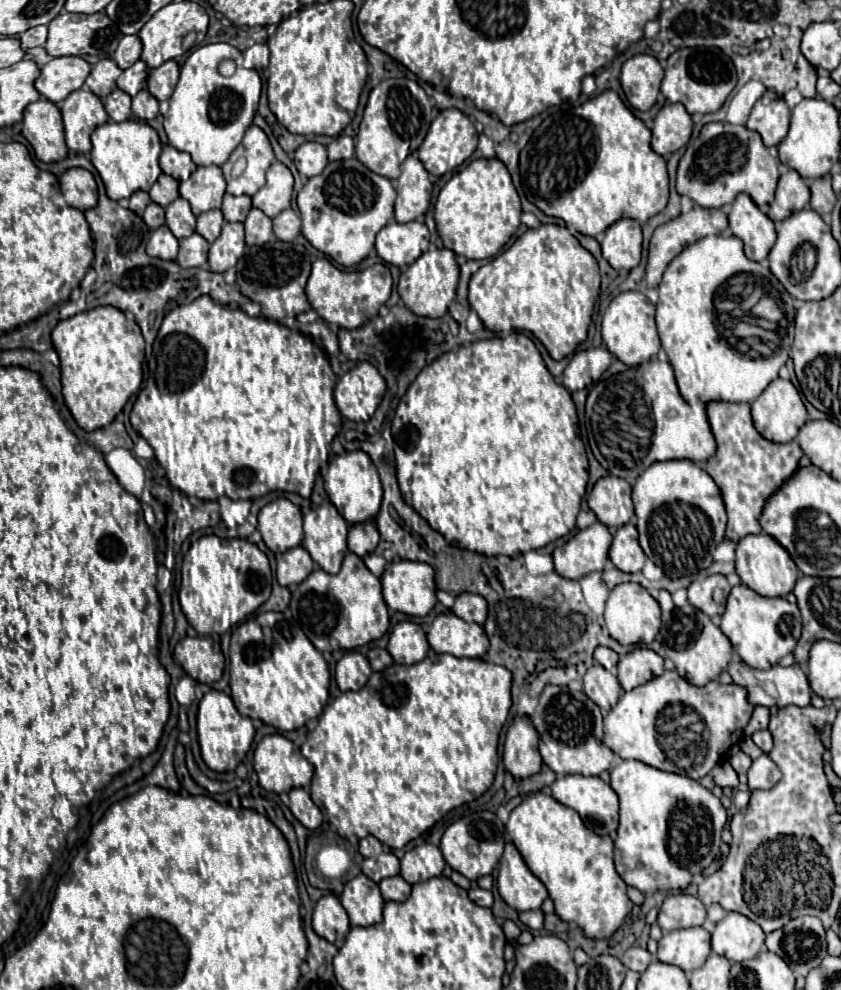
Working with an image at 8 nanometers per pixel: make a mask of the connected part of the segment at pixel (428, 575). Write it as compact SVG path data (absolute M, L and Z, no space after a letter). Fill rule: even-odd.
M393 562L383 572L381 582L387 606L409 616L427 616L437 602L435 570L425 562Z

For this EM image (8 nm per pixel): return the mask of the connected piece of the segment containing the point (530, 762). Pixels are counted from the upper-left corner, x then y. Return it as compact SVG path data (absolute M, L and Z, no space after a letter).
M515 716L505 734L505 752L503 762L505 768L515 778L527 778L541 770L541 754L539 754L539 736L533 722L527 716Z

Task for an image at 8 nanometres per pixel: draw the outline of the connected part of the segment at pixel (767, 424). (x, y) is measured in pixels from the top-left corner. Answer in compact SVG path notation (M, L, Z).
M773 380L751 404L759 434L771 442L791 442L809 414L791 380Z

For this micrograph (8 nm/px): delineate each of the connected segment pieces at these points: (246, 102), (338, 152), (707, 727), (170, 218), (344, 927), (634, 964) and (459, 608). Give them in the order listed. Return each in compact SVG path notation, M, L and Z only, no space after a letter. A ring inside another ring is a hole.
M207 44L195 52L181 66L181 76L169 98L171 108L165 114L165 132L171 146L187 152L195 164L223 166L229 154L239 146L245 130L251 126L261 94L261 78L257 70L243 66L243 52L231 44ZM221 60L233 60L237 70L225 78L219 74Z
M339 136L333 138L331 144L327 146L329 152L329 160L343 160L343 158L351 158L353 156L353 138L351 136Z
M665 670L661 676L651 678L643 686L637 686L631 692L625 692L619 702L605 716L605 738L603 742L621 758L641 760L653 768L675 772L681 776L689 776L693 780L701 780L709 774L719 760L725 758L729 748L735 742L743 740L743 728L747 726L753 714L753 706L747 700L747 692L735 684L719 684L709 682L705 686L693 686L677 672Z
M185 198L173 200L165 208L165 214L167 214L167 226L177 238L187 238L195 232L195 216Z
M325 894L323 898L317 900L315 908L313 908L313 930L329 940L341 940L345 938L345 934L349 932L351 924L349 924L349 916L345 912L345 908L341 906L341 902L337 900L337 896L333 894Z
M633 946L633 948L629 948L629 950L621 956L621 962L623 962L629 970L643 972L643 970L651 964L651 954L649 954L645 948Z
M463 592L463 594L459 594L459 596L455 598L453 612L455 612L459 618L463 618L465 622L483 624L485 618L487 618L487 602L485 602L483 596Z

